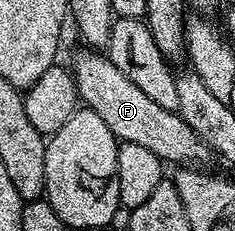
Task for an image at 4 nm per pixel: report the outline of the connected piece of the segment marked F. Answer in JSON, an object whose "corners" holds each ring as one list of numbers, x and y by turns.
{"corners":[[81,49,71,62,71,70,80,102,99,113,107,129,111,129,113,136,121,143,144,145,166,164,193,165,198,162,196,159,210,158,210,149,193,132,191,125,187,125,187,121,183,121,176,111,159,109,159,105,155,105,155,101,151,101,151,97,147,97,135,81,123,77,123,73,115,69,108,54]]}

